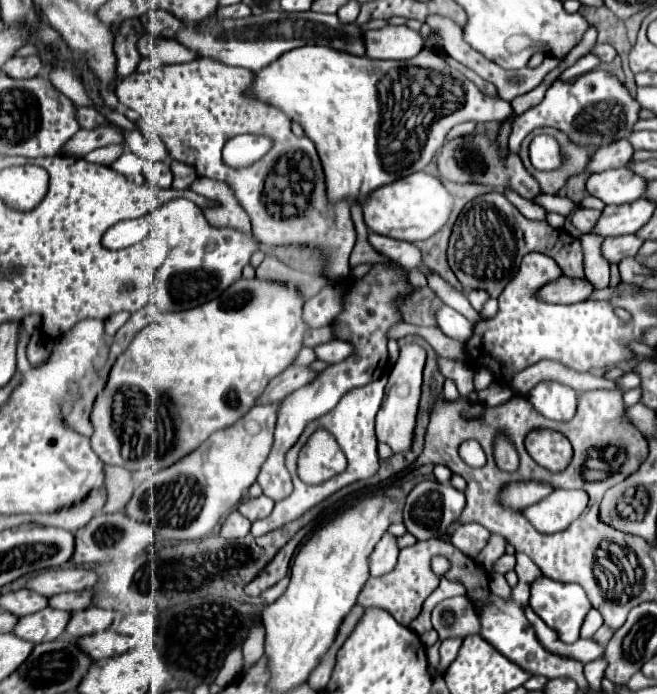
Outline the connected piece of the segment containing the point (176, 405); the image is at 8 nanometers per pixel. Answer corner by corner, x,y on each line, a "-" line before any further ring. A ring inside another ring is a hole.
241,277
221,293
219,301
207,301
189,311
159,313
115,361
107,387
93,405
93,451
105,465
141,471
141,461
149,457
163,469
195,451
213,431
243,419
269,381
283,373
303,349
303,337
311,329
303,321
305,301
305,295
291,283

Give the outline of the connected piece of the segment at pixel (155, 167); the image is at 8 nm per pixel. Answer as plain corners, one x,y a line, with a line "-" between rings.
167,161
151,163
143,173
145,173
147,181
149,181
153,187
157,187
157,189
169,189
169,187
171,187
173,175
171,175
171,169
169,169
169,163
167,163

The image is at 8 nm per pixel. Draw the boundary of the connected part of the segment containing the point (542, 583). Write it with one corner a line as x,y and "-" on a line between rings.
539,577
539,579
533,581
529,605
549,627
553,627
557,631
557,635
563,643
575,643
579,639
583,619
591,609
591,603
589,603
581,585
577,585
577,583
559,583
559,581
553,581
549,577

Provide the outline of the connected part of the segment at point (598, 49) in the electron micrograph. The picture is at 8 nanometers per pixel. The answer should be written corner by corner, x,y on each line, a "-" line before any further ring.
595,43
595,47
591,49
593,55
597,55
603,63
611,63
615,59
615,49
611,45
605,45
605,43

